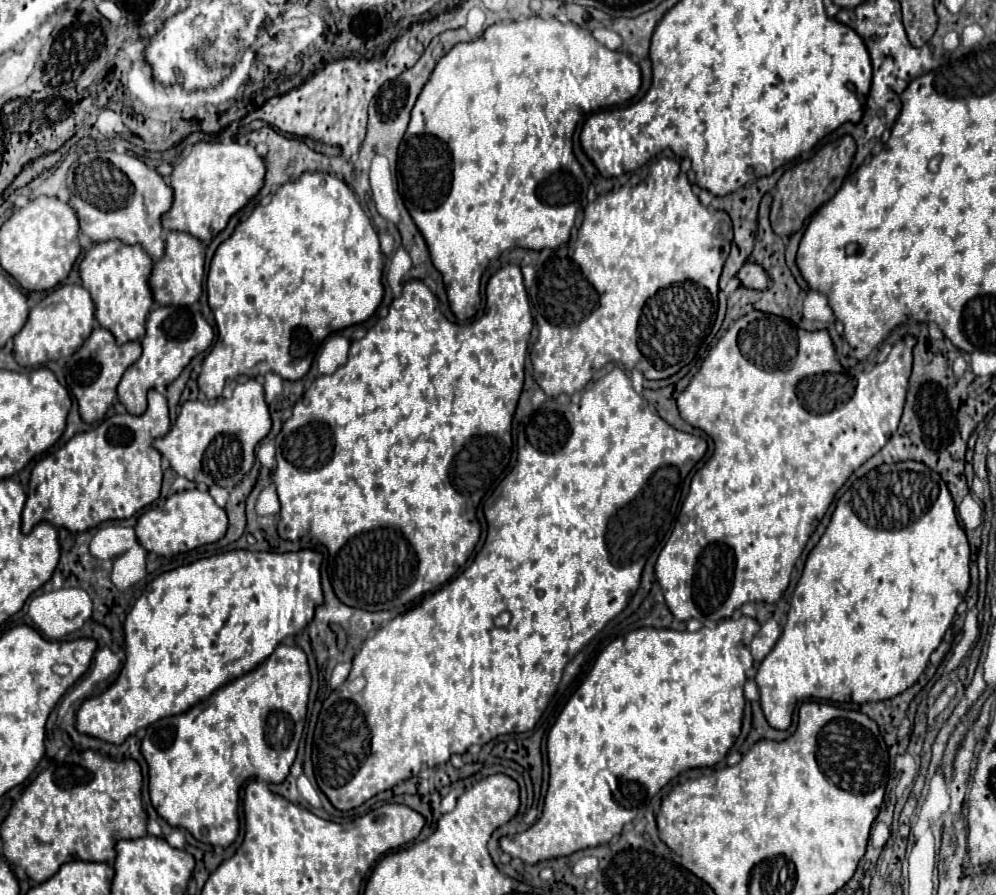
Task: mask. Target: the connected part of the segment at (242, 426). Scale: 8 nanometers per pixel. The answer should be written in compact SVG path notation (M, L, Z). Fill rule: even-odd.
M255 379L237 383L229 399L219 397L217 403L185 401L181 413L165 437L153 441L153 447L169 459L171 469L195 483L221 485L233 489L253 467L255 447L269 433L271 419L263 399L263 385Z

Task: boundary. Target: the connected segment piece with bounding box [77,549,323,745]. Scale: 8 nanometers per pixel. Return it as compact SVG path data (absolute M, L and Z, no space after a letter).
M235 549L235 551L221 553L221 555L203 557L203 559L197 559L193 563L189 563L189 565L181 565L181 567L175 567L171 571L165 571L165 573L157 575L155 581L147 583L141 597L135 601L131 611L125 615L125 623L123 623L125 663L123 663L119 675L117 675L117 679L103 693L93 695L93 697L83 701L83 705L77 711L77 731L119 745L129 735L137 733L139 729L155 723L161 717L179 715L181 711L187 711L189 707L193 707L201 699L207 699L213 691L217 691L219 687L223 687L231 679L239 677L241 673L251 671L257 663L265 661L273 653L273 647L277 647L277 643L281 643L287 635L297 635L313 619L315 607L323 603L323 591L321 591L321 581L319 581L319 565L321 565L321 553L313 551L313 549L301 549L301 551L295 551L295 553L257 553L257 551L247 551L247 549Z

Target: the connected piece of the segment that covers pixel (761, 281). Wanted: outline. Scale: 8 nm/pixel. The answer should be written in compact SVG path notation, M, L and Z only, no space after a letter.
M745 263L739 271L737 271L737 279L743 287L747 289L767 289L767 275L765 275L765 269L757 263Z

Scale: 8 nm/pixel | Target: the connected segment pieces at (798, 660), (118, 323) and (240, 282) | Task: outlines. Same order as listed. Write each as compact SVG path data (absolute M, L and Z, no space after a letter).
M901 461L891 465L879 465L877 469L869 471L861 479L857 479L837 501L837 507L831 515L831 523L827 525L823 537L809 553L801 579L793 591L791 607L787 613L787 623L783 627L783 633L777 641L777 645L771 649L771 653L761 661L755 683L761 693L761 709L765 713L765 719L775 729L787 729L793 709L797 703L805 699L825 699L825 701L853 701L853 703L869 703L869 701L883 701L891 699L899 693L903 693L907 687L911 687L919 675L925 671L929 663L929 655L937 649L941 643L945 631L949 629L953 615L957 611L957 605L963 601L967 589L969 589L969 543L965 537L963 527L957 521L955 515L955 503L951 499L951 493L941 479L939 473L929 469L927 465L919 461Z
M121 241L95 243L79 263L79 275L83 287L91 293L95 303L95 319L101 327L113 333L117 343L137 341L145 335L145 321L153 305L149 289L153 261L141 245L127 245Z
M305 171L305 173L299 175L299 179L283 183L277 189L277 193L271 197L269 205L257 205L251 211L251 215L233 229L231 237L225 239L217 247L217 251L215 251L215 255L211 259L209 273L207 273L207 299L209 299L209 307L211 307L211 311L215 315L215 323L217 323L217 341L215 341L215 345L211 347L209 355L203 361L203 369L201 369L201 375L197 379L199 389L205 393L207 399L215 399L215 397L221 395L221 389L225 387L225 383L233 381L239 375L257 377L257 375L277 373L279 377L289 379L289 381L301 379L309 371L311 361L315 357L315 351L319 351L319 347L323 345L323 341L331 333L335 333L339 329L345 329L347 325L361 323L361 321L365 321L367 317L371 317L375 313L375 309L379 307L379 303L383 299L383 281L381 279L383 279L383 253L379 249L377 231L373 229L369 217L361 209L361 205L355 199L353 191L341 179L337 179L337 177L329 175L329 173Z

